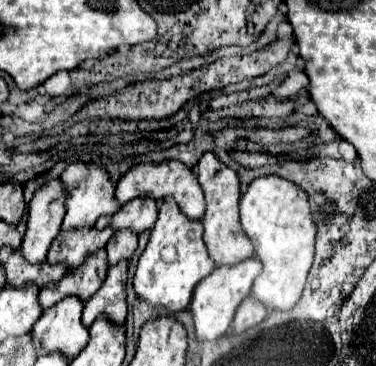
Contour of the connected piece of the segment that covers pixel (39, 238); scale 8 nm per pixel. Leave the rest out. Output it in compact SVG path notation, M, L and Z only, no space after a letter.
M60 180L44 184L30 202L26 234L22 238L20 252L30 264L40 264L46 260L52 240L60 232L60 222L64 218L64 188Z

